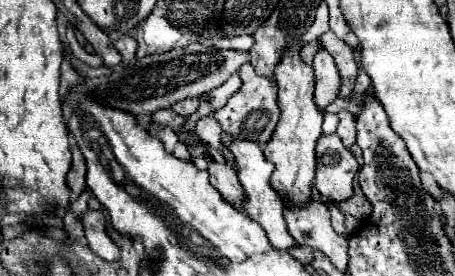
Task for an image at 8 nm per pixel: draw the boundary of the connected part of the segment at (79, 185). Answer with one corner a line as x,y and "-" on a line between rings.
78,145
72,147
72,167
68,171
66,181
68,181
68,187
74,193
74,197
78,197
86,187
86,161
84,161
84,155
80,153

